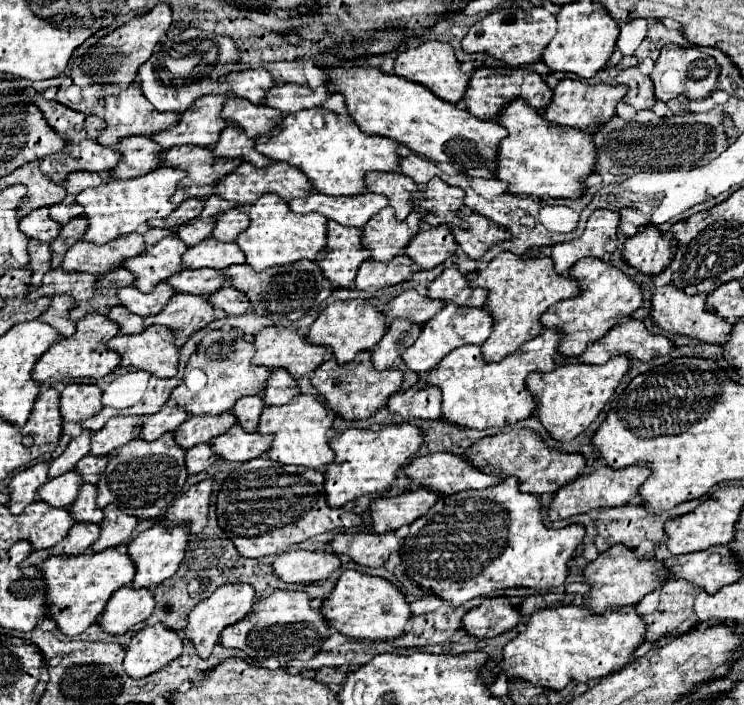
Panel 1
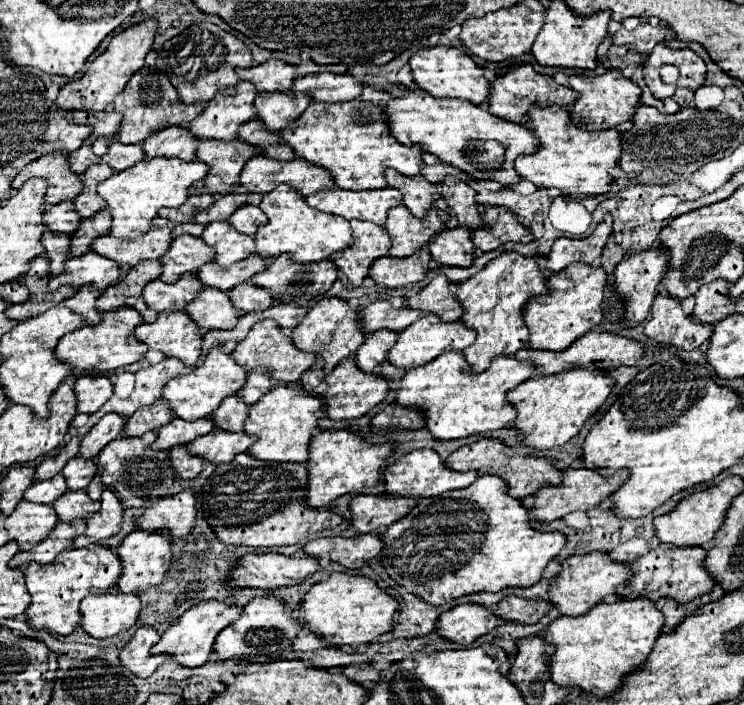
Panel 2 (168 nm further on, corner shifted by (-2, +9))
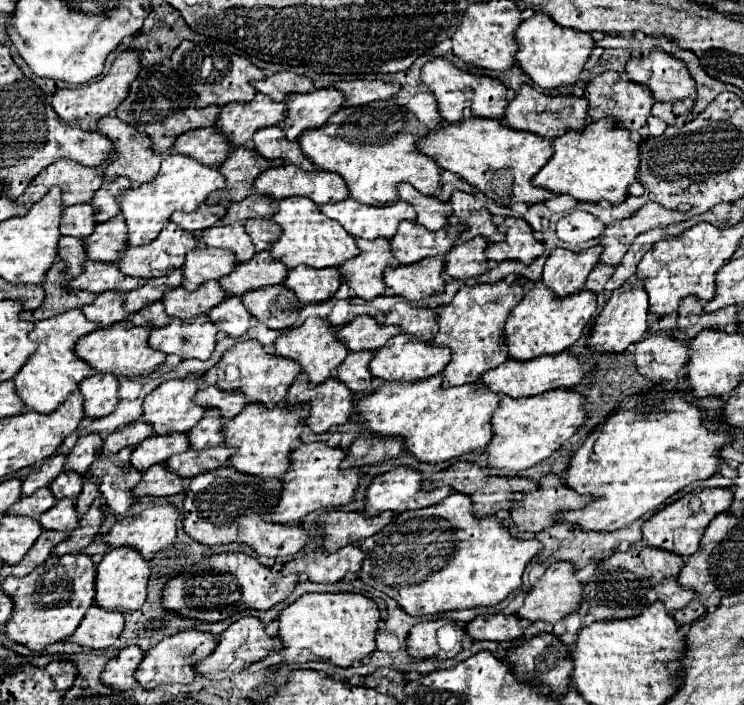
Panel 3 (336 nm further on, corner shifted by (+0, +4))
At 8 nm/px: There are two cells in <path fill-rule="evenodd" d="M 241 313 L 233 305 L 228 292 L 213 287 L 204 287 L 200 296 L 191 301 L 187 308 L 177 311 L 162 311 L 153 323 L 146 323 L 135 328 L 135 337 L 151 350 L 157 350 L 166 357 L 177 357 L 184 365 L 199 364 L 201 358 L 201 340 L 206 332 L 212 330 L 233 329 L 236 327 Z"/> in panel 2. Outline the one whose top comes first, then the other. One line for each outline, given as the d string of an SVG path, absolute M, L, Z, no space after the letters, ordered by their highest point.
M204 287L200 296L191 301L184 311L196 321L204 333L211 329L231 330L236 327L241 316L236 305L231 302L228 292L213 287Z
M184 310L162 311L153 323L135 328L135 337L151 350L177 357L184 365L199 364L204 332Z

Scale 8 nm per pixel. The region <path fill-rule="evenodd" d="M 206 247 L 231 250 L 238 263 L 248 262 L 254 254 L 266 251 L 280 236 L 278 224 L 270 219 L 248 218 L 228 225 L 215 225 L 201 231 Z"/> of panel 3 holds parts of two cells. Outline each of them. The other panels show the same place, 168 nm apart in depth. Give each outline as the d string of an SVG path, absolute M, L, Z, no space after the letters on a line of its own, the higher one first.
M248 218L244 220L244 228L254 244L256 253L266 251L270 243L280 236L279 225L267 218Z
M244 221L215 225L201 231L200 235L206 247L231 250L238 263L248 262L256 254L254 244L245 231Z

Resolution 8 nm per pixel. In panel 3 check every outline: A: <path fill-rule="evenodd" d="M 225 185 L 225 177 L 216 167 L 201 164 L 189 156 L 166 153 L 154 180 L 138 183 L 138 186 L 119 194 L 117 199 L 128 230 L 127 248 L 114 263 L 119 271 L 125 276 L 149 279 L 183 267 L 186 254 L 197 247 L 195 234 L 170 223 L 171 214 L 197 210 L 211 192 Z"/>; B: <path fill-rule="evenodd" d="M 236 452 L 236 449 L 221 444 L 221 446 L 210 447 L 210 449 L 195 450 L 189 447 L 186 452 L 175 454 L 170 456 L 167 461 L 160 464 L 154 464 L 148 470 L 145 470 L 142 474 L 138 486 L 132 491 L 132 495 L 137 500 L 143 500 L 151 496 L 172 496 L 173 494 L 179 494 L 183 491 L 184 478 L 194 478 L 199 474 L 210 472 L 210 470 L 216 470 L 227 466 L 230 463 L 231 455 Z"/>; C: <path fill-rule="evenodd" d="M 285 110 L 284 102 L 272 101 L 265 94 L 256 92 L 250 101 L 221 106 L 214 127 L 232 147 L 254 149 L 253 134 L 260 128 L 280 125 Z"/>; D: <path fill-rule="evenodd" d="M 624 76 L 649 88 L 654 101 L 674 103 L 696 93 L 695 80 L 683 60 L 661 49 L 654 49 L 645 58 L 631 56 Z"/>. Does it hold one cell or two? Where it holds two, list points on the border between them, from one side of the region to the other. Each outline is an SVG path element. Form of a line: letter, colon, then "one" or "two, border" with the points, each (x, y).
A: two, border (168, 221), (158, 235), (146, 244), (127, 245)
B: two, border (164, 463), (173, 471), (183, 479)
C: one
D: one

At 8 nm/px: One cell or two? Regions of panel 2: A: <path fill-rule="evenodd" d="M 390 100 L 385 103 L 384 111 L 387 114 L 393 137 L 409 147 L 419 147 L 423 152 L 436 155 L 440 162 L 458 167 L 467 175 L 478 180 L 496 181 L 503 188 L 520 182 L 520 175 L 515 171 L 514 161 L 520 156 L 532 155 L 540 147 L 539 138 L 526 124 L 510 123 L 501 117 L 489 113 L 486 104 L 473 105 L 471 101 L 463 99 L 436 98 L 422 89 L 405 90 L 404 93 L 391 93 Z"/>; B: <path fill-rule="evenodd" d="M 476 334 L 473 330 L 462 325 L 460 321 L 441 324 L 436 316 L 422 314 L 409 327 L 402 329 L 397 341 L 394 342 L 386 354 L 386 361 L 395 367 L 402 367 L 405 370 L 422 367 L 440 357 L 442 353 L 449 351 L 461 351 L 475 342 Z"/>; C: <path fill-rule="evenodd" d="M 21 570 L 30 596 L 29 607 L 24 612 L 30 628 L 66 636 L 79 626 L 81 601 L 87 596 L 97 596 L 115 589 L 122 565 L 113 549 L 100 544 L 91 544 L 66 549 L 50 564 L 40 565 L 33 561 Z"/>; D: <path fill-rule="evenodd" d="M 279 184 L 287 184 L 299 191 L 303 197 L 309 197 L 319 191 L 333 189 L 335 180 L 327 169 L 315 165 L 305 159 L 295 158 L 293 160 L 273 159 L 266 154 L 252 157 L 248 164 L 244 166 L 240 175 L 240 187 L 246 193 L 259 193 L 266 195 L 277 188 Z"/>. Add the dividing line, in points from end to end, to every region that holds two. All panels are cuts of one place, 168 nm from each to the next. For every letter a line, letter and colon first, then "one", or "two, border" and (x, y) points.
A: one
B: one
C: one
D: one

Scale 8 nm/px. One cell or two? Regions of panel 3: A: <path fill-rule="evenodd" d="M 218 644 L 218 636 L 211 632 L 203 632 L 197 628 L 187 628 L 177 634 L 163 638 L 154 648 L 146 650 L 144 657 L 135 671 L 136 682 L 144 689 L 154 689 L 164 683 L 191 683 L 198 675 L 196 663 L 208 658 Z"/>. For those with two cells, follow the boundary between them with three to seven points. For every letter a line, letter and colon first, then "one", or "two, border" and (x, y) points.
A: one

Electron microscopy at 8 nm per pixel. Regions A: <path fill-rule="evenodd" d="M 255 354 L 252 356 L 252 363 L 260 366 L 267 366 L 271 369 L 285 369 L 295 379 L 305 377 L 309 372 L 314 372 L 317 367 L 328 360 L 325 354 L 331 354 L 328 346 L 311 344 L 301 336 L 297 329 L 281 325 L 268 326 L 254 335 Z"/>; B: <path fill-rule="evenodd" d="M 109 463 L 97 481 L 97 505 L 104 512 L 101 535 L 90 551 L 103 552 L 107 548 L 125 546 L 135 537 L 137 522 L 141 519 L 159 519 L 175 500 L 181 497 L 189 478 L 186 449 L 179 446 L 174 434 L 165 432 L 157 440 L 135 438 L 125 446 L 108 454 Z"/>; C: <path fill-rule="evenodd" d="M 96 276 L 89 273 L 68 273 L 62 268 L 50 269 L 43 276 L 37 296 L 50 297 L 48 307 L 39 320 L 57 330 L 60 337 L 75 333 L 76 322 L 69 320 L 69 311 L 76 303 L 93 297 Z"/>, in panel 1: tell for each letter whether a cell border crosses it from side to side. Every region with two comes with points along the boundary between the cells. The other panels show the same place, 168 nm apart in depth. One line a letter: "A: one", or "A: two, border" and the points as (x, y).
A: one
B: two, border (102, 508), (112, 503), (139, 519)
C: two, border (50, 297), (59, 293), (66, 293), (76, 302)

